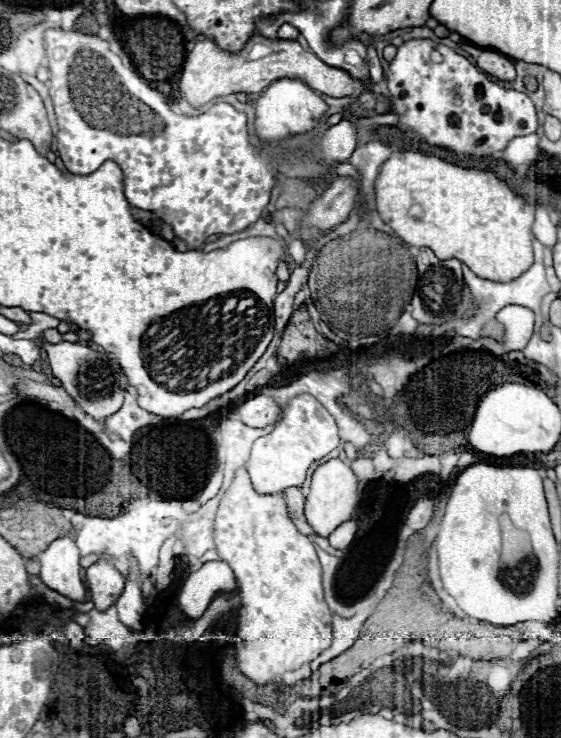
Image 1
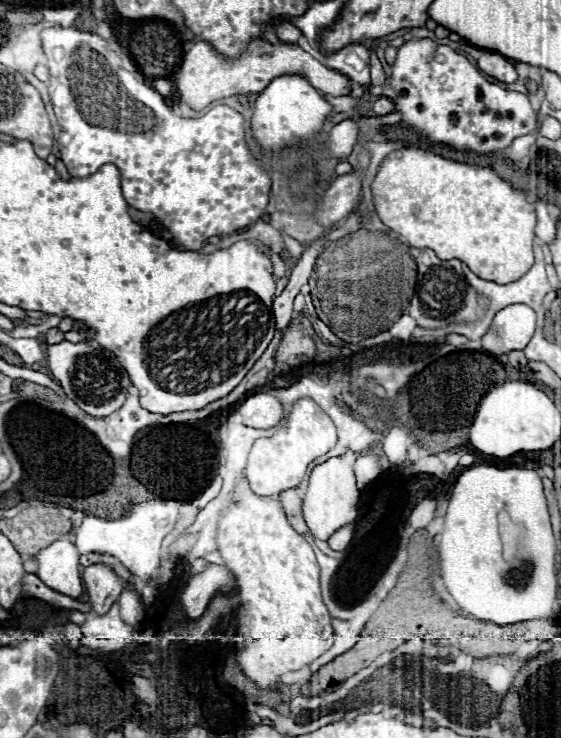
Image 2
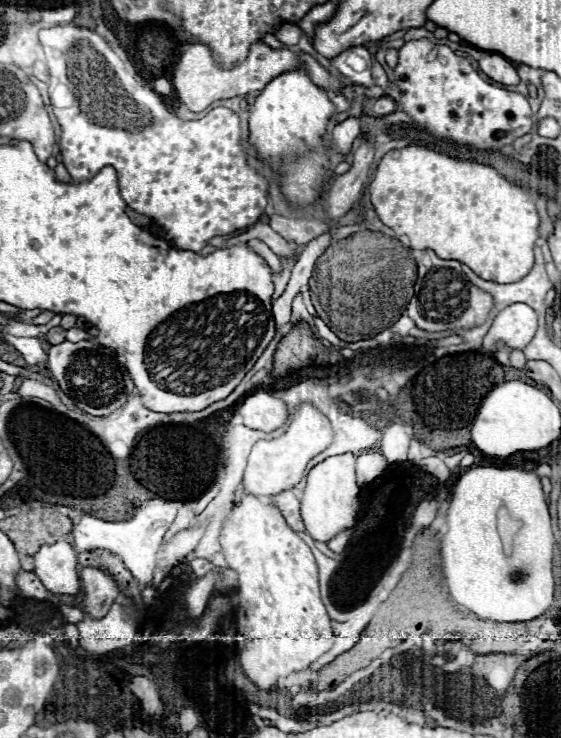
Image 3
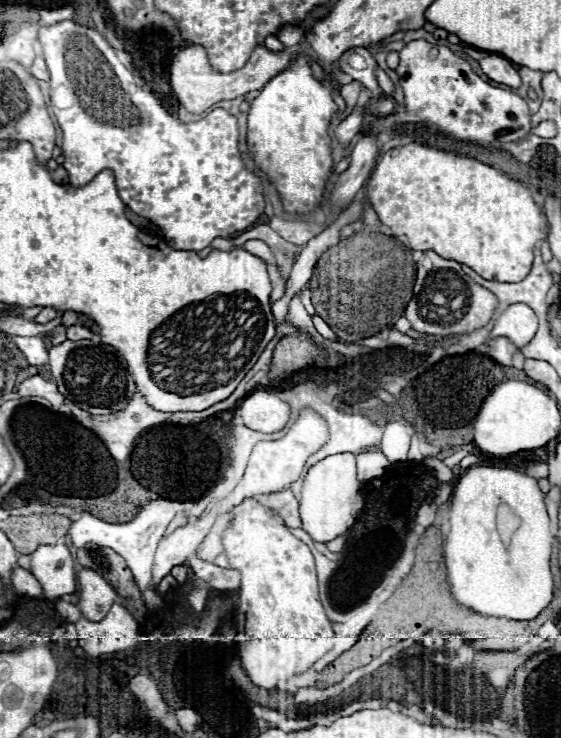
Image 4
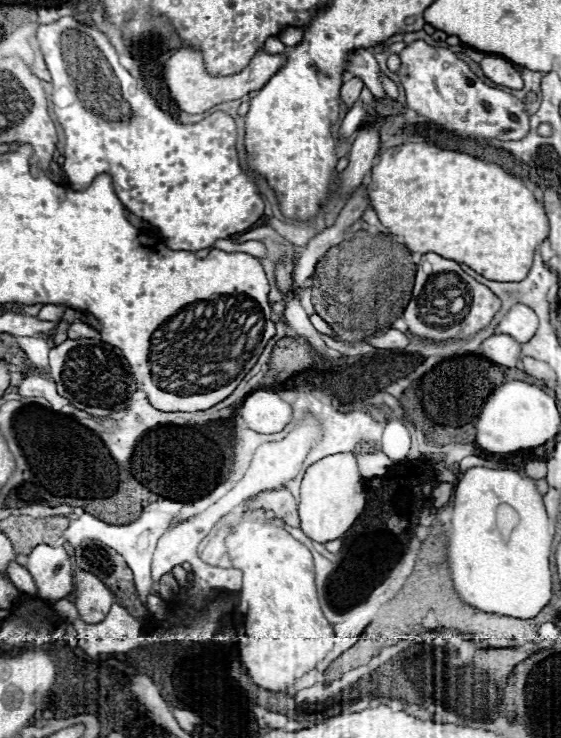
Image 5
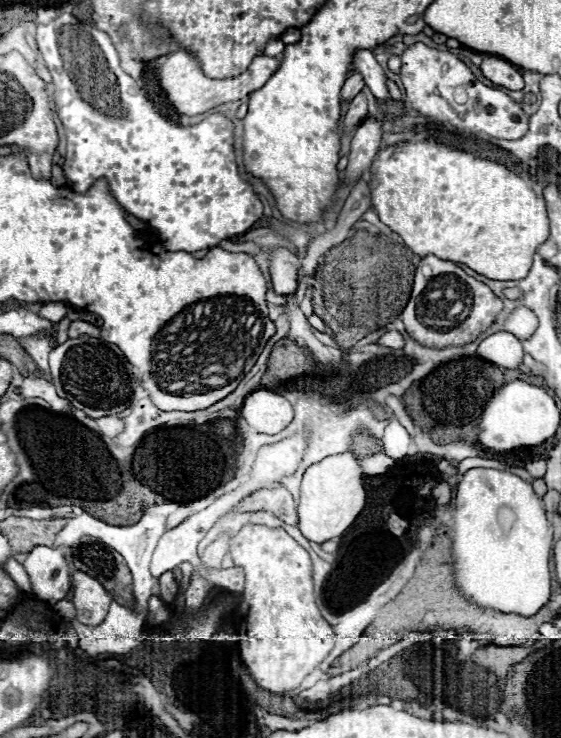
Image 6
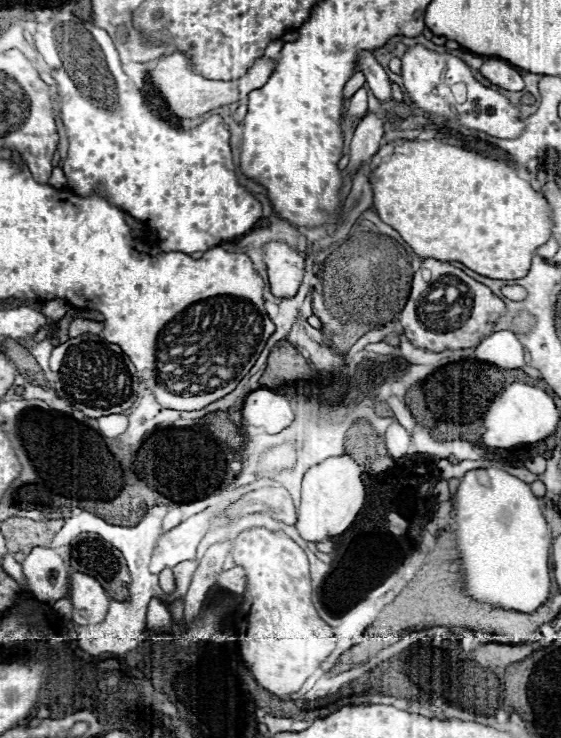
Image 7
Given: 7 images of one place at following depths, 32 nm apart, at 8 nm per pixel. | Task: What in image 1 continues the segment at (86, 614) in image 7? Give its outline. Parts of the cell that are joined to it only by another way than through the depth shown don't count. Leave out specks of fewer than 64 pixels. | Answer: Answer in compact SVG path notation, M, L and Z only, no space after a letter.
M108 552L98 554L98 560L86 568L86 584L90 598L98 610L110 608L124 590L124 576L114 564L114 556Z

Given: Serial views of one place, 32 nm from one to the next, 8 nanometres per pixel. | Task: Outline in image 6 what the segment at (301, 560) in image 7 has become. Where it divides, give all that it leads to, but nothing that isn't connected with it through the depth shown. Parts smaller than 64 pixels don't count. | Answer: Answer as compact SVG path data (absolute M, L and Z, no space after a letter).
M246 524L230 538L230 556L246 574L244 600L250 604L248 634L240 648L242 662L258 686L288 694L334 648L334 632L316 606L310 554L282 528Z

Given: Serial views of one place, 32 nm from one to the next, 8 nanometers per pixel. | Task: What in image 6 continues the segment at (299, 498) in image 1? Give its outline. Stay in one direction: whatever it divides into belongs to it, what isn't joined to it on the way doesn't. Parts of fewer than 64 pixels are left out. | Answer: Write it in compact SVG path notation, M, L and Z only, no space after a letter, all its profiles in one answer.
M270 488L270 490L260 490L248 498L244 498L238 504L240 512L256 512L256 510L266 510L274 512L276 518L284 520L290 526L298 524L298 514L296 514L296 502L292 494L286 488Z

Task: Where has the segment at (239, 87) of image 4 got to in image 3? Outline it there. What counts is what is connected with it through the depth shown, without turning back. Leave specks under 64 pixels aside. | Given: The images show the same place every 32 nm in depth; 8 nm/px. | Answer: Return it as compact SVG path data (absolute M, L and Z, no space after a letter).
M254 42L246 60L236 64L234 68L226 70L222 68L210 48L206 44L192 44L188 46L186 52L180 54L178 62L174 64L174 72L172 72L172 84L174 90L178 92L178 98L192 110L192 112L202 112L204 108L208 108L212 102L216 100L224 100L224 98L234 98L234 96L246 96L250 92L258 92L262 90L274 76L280 76L282 72L292 72L294 68L304 68L308 72L308 76L314 80L314 84L318 84L318 88L332 92L332 94L342 94L346 84L340 78L340 74L330 72L328 68L324 68L314 56L302 52L302 50L290 50L288 46L282 48L270 48L266 42Z

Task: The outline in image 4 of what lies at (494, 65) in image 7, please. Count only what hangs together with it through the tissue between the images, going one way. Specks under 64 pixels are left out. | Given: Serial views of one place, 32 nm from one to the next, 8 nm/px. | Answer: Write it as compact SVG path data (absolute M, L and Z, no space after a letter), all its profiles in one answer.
M492 54L492 56L482 58L480 68L490 80L494 80L498 84L506 84L506 86L512 86L512 88L518 88L522 84L514 64L510 60L506 60L506 58L502 58L502 56Z

